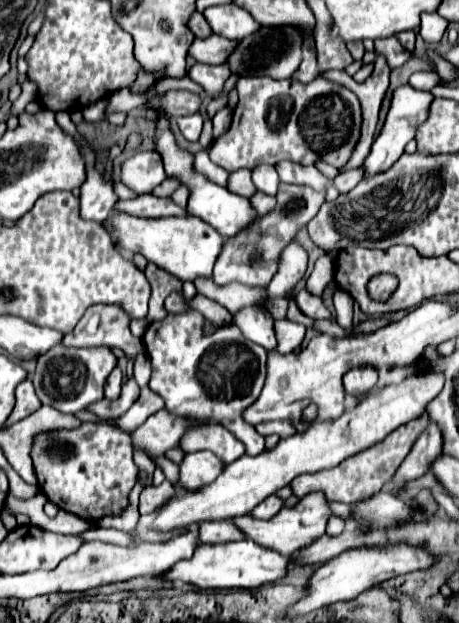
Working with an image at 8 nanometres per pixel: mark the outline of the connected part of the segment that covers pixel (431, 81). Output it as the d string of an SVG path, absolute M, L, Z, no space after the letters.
M419 71L412 74L409 84L418 90L430 91L440 82L440 77L433 71Z

